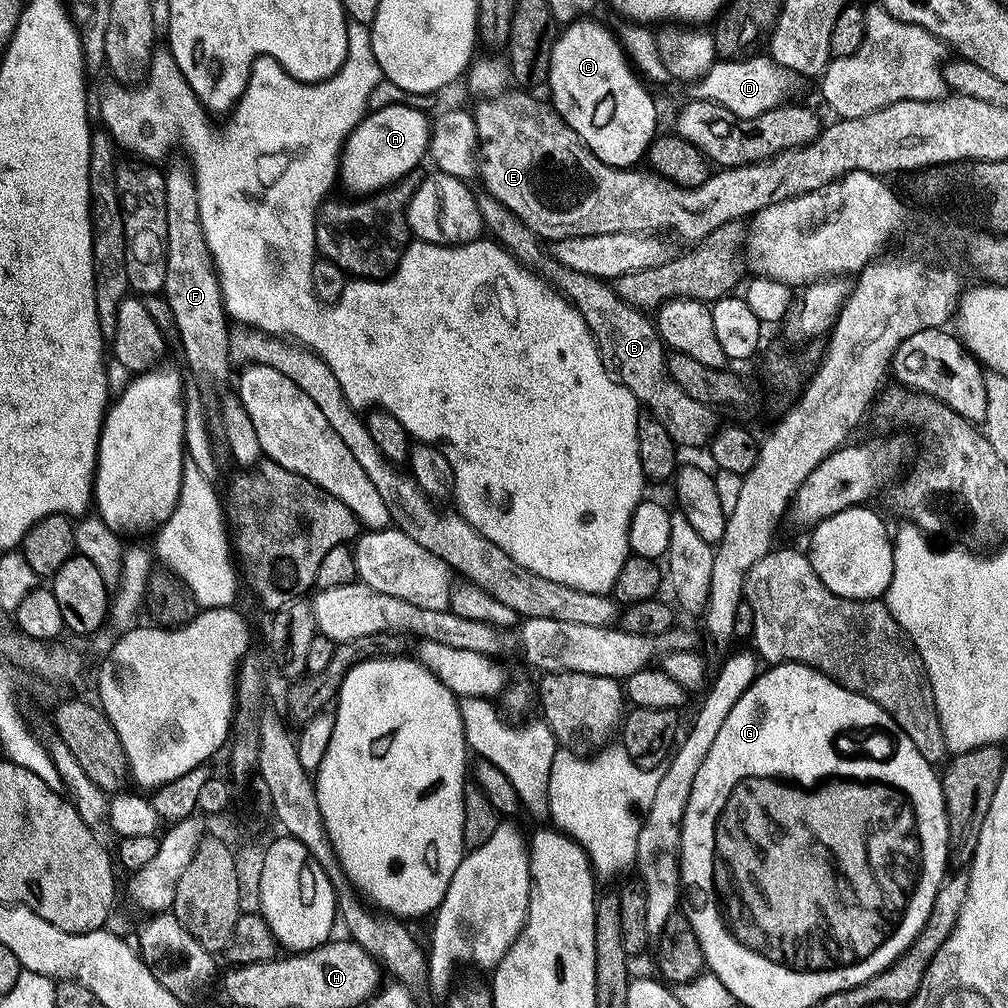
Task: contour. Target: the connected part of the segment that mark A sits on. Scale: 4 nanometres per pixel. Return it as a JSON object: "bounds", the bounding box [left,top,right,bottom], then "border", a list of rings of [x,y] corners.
{"bounds":[339,104,431,194],"border":[[[405,104],[386,106],[384,109],[369,111],[360,125],[344,141],[344,151],[340,153],[339,183],[345,184],[352,194],[371,194],[381,191],[400,180],[406,173],[415,171],[420,160],[427,155],[431,145],[431,123],[421,110]]]}

